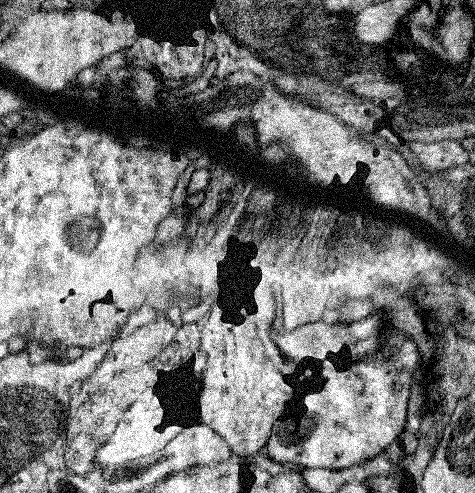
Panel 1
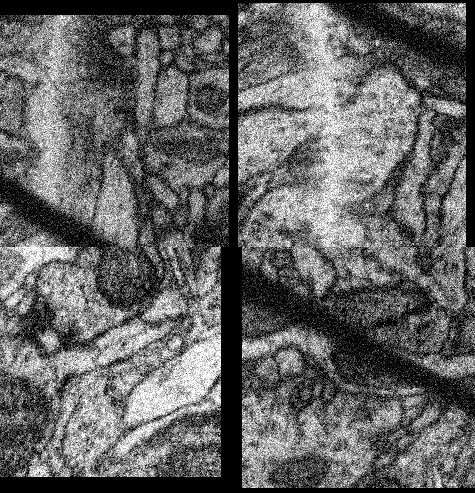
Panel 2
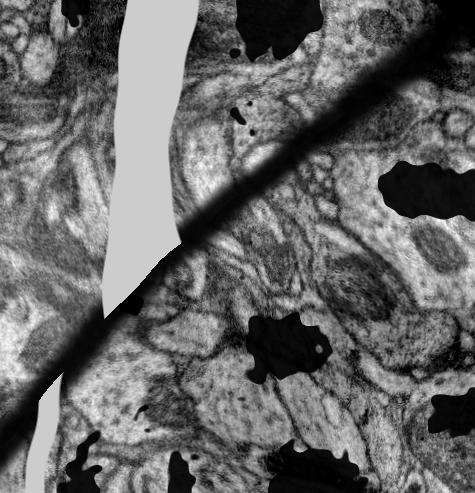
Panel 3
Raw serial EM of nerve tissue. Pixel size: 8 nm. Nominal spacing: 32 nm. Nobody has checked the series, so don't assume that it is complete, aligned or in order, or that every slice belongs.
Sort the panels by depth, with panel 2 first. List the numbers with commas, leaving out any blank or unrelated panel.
2, 3, 1

